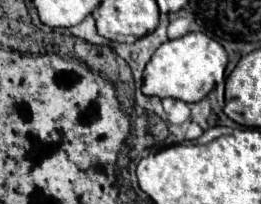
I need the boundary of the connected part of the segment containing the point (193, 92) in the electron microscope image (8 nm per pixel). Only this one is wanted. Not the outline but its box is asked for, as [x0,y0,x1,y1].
[144,33,228,103]

